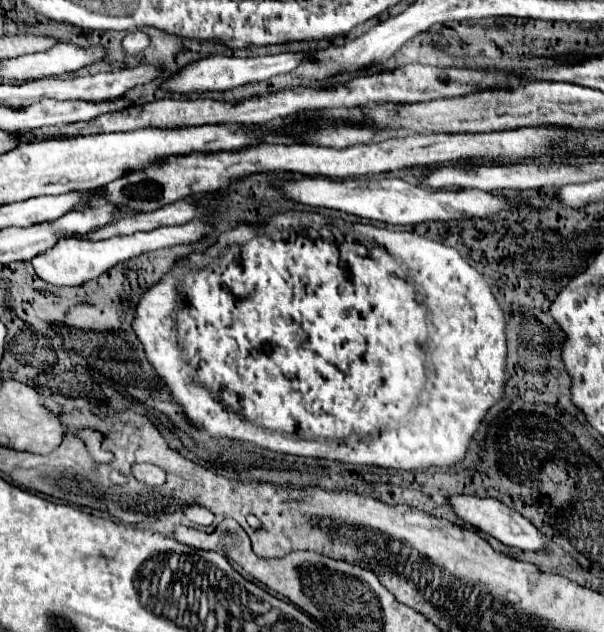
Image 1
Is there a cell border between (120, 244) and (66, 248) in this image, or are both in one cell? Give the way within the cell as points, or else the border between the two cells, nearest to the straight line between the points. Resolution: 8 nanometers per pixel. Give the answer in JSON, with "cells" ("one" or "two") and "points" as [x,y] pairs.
{"cells":"one","points":[[91,256]]}

